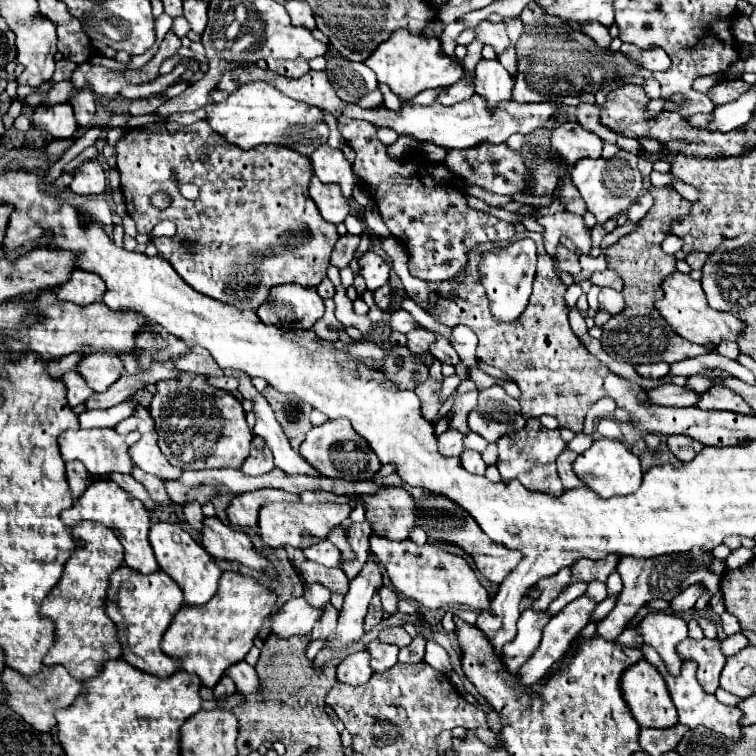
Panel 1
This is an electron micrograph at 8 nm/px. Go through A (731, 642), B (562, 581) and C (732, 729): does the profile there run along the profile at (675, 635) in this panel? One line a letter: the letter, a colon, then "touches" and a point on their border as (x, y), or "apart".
A: apart
B: apart
C: touches (663, 660)

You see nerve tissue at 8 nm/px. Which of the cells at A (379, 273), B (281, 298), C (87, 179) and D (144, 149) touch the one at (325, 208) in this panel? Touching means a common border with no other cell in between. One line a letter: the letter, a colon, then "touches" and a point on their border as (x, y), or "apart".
A: apart
B: apart
C: apart
D: touches (316, 204)

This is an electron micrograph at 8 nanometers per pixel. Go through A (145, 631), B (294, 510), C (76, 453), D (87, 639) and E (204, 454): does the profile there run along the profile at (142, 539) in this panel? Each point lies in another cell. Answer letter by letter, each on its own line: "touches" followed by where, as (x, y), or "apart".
A: touches (138, 570)
B: apart
C: touches (99, 477)
D: touches (108, 528)
E: apart

